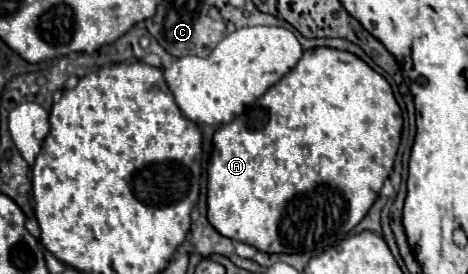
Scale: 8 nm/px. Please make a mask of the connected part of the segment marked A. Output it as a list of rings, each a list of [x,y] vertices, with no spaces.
[[[318,47],[304,51],[296,67],[280,83],[272,85],[248,111],[238,115],[232,123],[222,125],[214,133],[214,149],[212,149],[212,159],[208,165],[208,221],[210,225],[222,233],[224,237],[232,241],[242,241],[248,243],[264,253],[310,253],[310,255],[320,255],[328,247],[334,247],[340,243],[368,213],[372,203],[376,201],[384,179],[390,175],[394,157],[400,145],[400,135],[402,135],[402,109],[398,107],[390,83],[376,73],[370,65],[366,65],[360,57],[348,51],[332,49],[332,47]]]

